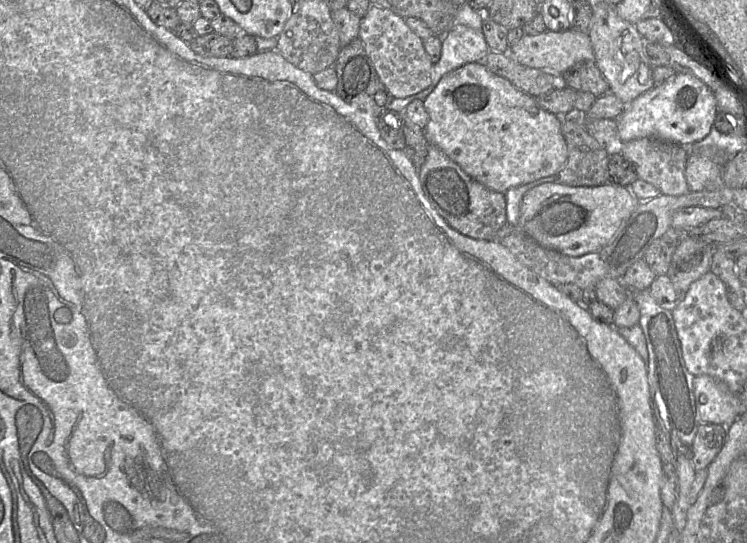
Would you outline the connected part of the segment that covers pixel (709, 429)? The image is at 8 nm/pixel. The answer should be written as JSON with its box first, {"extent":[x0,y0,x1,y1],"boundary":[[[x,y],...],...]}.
{"extent":[691,423,727,471],"boundary":[[[701,423],[691,445],[692,463],[696,471],[706,469],[722,449],[727,438],[727,426]]]}

